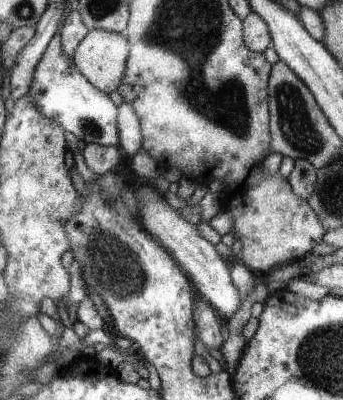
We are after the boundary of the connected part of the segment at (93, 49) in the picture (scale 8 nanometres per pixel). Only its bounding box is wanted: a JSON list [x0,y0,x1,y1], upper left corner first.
[73,28,131,93]

